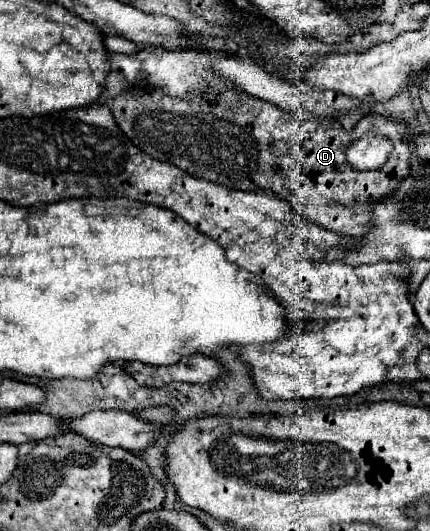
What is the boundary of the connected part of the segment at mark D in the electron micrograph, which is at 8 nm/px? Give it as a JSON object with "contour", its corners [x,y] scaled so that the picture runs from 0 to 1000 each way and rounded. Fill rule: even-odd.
{"contour":[[[284,175],[284,183],[265,183],[256,190],[256,205],[288,254],[349,296],[395,303],[400,311],[419,315],[423,322],[460,337],[512,345],[535,356],[628,356],[651,375],[665,375],[679,386],[679,394],[698,401],[698,409],[712,409],[716,416],[730,416],[786,443],[814,443],[828,450],[842,446],[842,439],[851,439],[851,431],[860,427],[860,394],[879,379],[907,371],[935,345],[935,333],[953,326],[953,281],[930,262],[926,235],[879,217],[842,224],[823,239],[823,247],[800,247],[786,224],[735,224],[712,217],[660,213],[656,205],[619,190],[591,186],[581,179],[553,183],[549,175],[526,175],[526,183],[507,190],[507,198],[479,198],[479,190],[423,190],[414,183],[367,183],[367,175]],[[865,239],[888,258],[912,262],[916,281],[884,318],[842,326],[805,303],[805,281],[814,277],[814,269],[860,250]]]}

